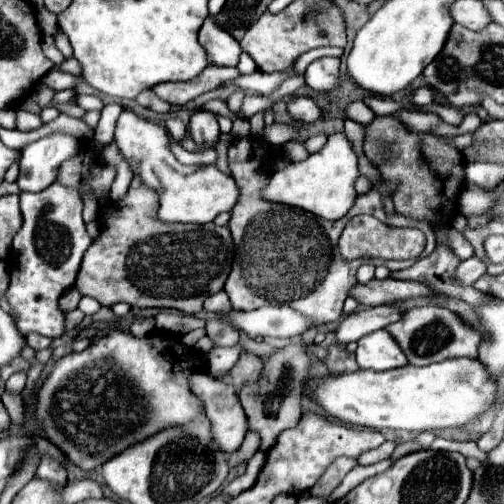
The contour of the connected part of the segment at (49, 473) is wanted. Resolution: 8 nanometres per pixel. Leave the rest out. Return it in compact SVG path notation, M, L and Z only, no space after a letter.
M42 456L40 466L36 470L36 476L40 480L46 480L46 482L54 484L56 488L62 488L66 484L66 470L56 460L52 460L48 456Z

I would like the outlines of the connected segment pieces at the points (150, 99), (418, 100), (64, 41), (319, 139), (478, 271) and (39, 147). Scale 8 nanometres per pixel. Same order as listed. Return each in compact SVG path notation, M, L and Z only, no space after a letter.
M142 90L142 92L138 94L136 102L138 102L140 106L144 106L144 108L154 110L154 112L162 112L162 114L170 112L170 104L164 102L164 100L160 100L152 90Z
M418 88L418 90L414 90L412 102L418 104L418 106L428 106L428 104L434 102L434 94L432 94L430 88Z
M58 30L57 34L54 37L56 47L61 51L65 58L70 58L73 56L73 49L68 40L68 37L62 30Z
M316 134L316 136L312 136L312 138L308 138L308 140L304 142L308 154L314 154L314 152L322 150L324 144L326 144L326 136L324 136L324 134Z
M468 258L468 260L458 264L458 268L454 272L454 282L462 284L462 286L474 284L484 272L486 272L486 264L484 262L480 262L478 258Z
M50 134L22 148L20 176L16 184L22 192L46 190L58 174L58 166L78 152L78 138L70 134Z

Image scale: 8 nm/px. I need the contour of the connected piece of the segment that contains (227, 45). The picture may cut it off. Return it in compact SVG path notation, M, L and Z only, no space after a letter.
M206 18L198 32L198 42L206 50L208 62L212 66L238 66L238 58L242 54L240 44L230 38L220 26L214 26L212 18Z

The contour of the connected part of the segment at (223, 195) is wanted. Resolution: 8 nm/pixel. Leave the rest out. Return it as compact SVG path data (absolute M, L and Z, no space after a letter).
M122 112L116 122L114 142L134 176L142 180L144 186L150 186L158 194L156 218L160 222L190 222L190 224L208 224L220 212L232 210L238 200L238 188L232 176L220 172L216 166L184 166L170 152L168 132L148 120L138 118L132 112Z

